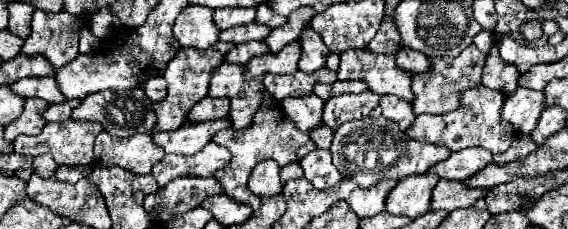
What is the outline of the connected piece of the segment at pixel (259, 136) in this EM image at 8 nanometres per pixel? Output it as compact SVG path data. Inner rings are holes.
M263 91L263 103L251 121L251 127L245 127L245 129L227 127L227 131L217 131L213 135L213 141L227 147L233 155L231 163L215 173L215 179L223 185L225 195L229 195L231 199L235 199L239 203L247 203L253 209L261 207L261 199L257 195L253 195L247 187L247 179L249 179L249 173L255 167L255 163L273 159L279 165L287 165L287 163L299 161L303 155L307 155L313 149L309 135L303 135L303 131L299 131L291 123L291 119L287 119L287 115L283 115L279 101L271 99L271 93L267 93L267 91Z

